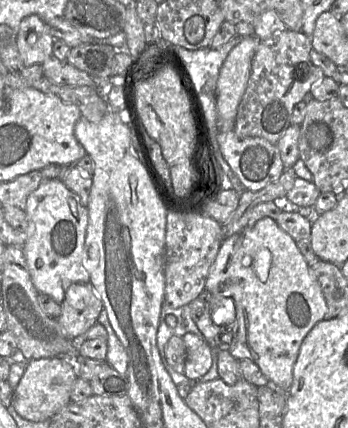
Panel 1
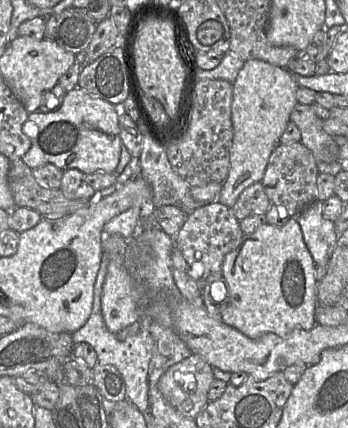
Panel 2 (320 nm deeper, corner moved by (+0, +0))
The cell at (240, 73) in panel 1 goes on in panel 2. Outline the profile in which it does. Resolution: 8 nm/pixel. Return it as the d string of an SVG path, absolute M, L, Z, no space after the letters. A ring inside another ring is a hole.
M256 59L244 62L233 82L230 168L223 183L219 202L231 208L247 187L261 182L269 158L280 144L281 136L290 121L290 114L298 103L296 99L298 87L298 83L287 68Z

